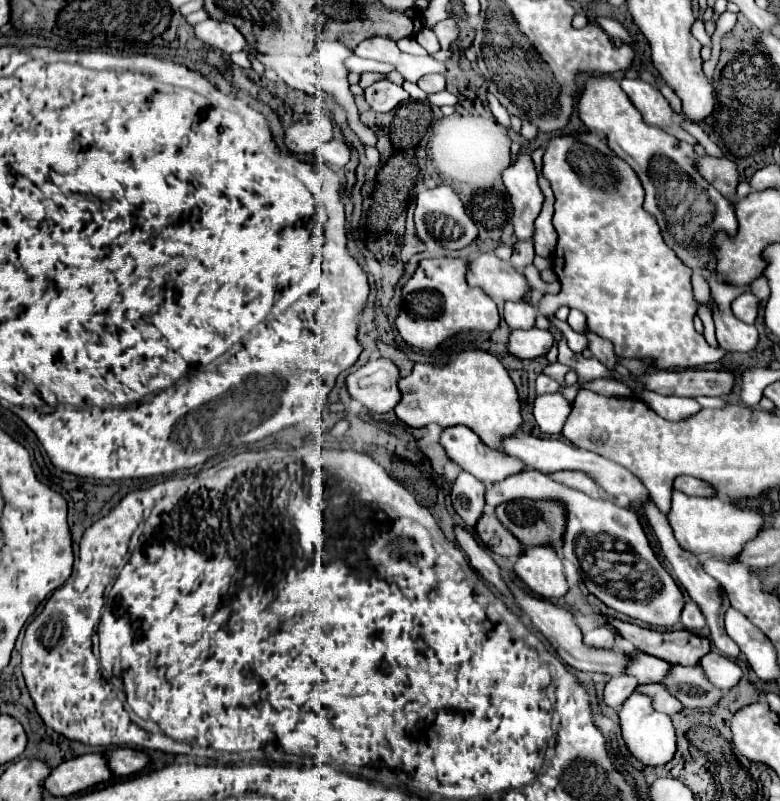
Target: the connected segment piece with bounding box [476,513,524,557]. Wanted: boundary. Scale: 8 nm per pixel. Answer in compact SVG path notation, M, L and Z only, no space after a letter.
M486 513L476 525L476 533L480 535L480 539L484 541L484 545L490 551L494 551L502 557L524 555L524 545L494 515Z

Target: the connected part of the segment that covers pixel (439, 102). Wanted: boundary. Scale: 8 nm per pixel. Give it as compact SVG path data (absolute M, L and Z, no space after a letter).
M447 90L435 94L429 94L427 99L430 103L439 107L446 105L454 106L454 103L456 103L456 97L454 97L452 93L448 93Z

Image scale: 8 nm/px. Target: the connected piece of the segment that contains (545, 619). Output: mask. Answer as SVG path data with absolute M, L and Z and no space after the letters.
M510 585L512 589L512 595L516 599L516 605L530 617L530 621L538 627L538 631L552 643L552 647L556 649L556 653L560 655L560 659L578 669L578 671L600 671L600 673L606 673L606 675L620 675L624 671L624 665L628 661L628 653L622 653L622 651L606 651L606 649L594 649L594 647L586 647L582 643L582 631L580 627L574 623L572 619L572 613L568 613L564 607L552 603L552 601L546 601L546 599L540 599L540 597L534 597L534 595L528 595L524 591L520 591L518 587Z

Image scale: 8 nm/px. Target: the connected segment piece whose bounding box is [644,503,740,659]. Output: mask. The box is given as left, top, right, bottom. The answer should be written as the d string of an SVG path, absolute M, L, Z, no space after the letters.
M648 503L648 505L644 505L644 511L646 511L646 517L648 517L648 521L650 521L650 525L652 525L652 529L654 529L658 541L660 541L660 547L662 547L664 557L666 557L668 563L672 565L672 571L674 571L678 583L686 589L686 593L688 593L690 599L700 607L700 611L704 611L706 623L708 623L708 627L710 627L710 639L712 639L714 647L716 647L722 655L728 655L728 659L736 659L738 653L740 653L740 649L738 649L738 645L728 637L728 633L726 633L726 629L724 629L724 619L722 619L722 617L724 617L724 611L722 611L722 609L728 607L726 593L720 589L720 585L718 585L710 575L706 575L706 573L702 571L702 567L700 567L700 563L698 563L698 557L696 557L696 555L690 555L688 551L684 551L684 549L676 543L676 539L674 539L674 535L672 535L672 529L670 529L670 525L668 525L668 519L658 511L658 507L656 507L654 503Z

